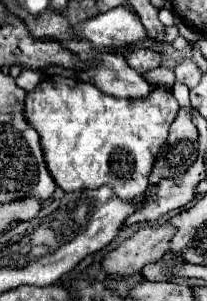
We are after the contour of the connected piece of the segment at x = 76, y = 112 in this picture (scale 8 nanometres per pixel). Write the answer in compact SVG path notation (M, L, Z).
M67 77L43 79L35 91L27 93L25 99L27 123L41 137L43 157L57 187L71 193L79 189L99 189L101 185L111 185L119 199L137 199L147 191L147 177L155 163L155 155L167 141L167 131L177 111L179 105L171 95L171 89L155 87L147 99L117 99L101 93L93 83Z

